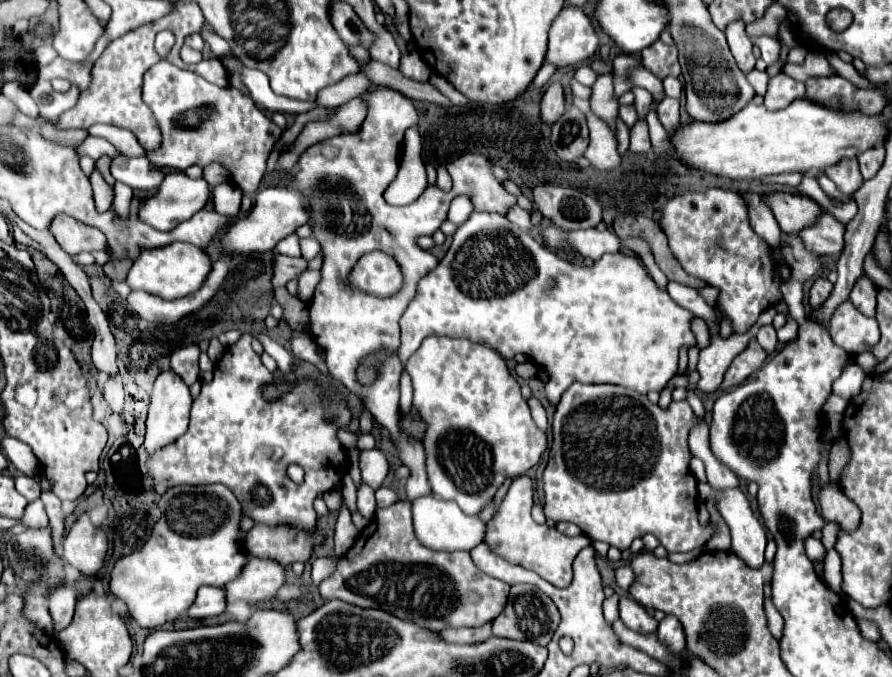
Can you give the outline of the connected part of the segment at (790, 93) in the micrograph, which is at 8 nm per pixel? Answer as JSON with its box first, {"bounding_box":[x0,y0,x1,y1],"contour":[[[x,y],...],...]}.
{"bounding_box":[764,72,806,110],"contour":[[[780,72],[770,80],[768,92],[764,96],[764,106],[768,110],[782,110],[796,98],[802,98],[804,94],[806,94],[806,86],[802,82],[796,82]]]}

